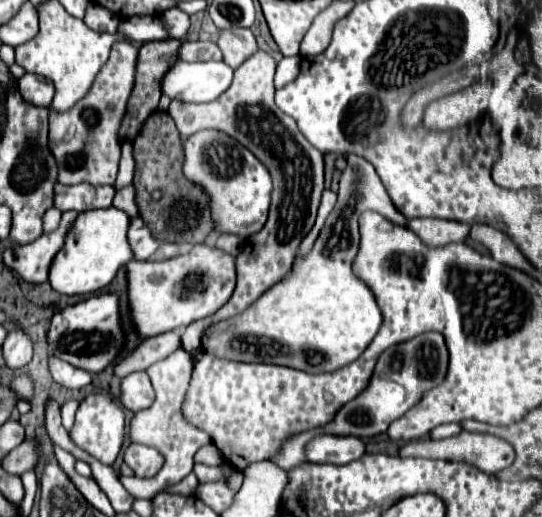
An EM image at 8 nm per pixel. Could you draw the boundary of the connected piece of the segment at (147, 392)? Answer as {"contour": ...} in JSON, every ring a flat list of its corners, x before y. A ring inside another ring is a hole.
{"contour":[[133,372,121,382,121,404,133,412,145,410,153,404,155,390,145,372]]}

